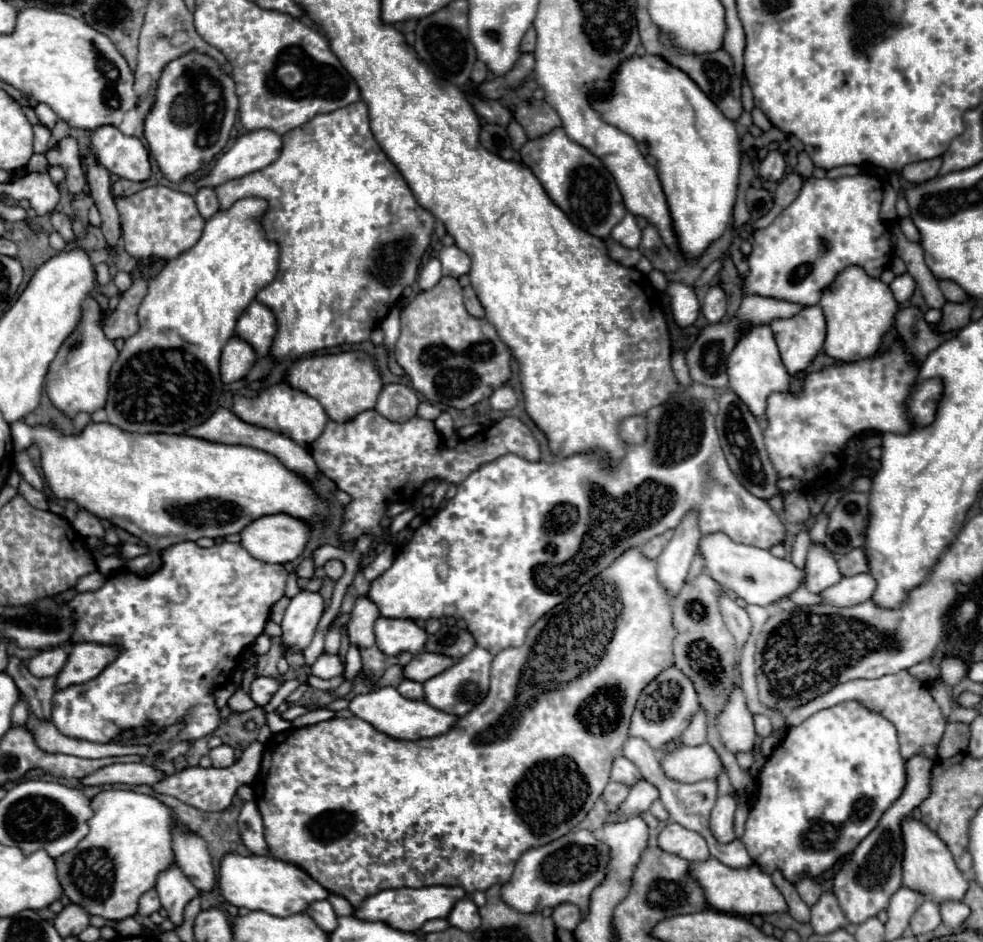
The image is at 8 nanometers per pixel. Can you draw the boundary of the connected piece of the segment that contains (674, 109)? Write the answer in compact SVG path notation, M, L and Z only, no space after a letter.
M635 56L629 62L623 62L621 70L613 76L613 90L607 102L601 102L597 98L595 108L609 124L625 130L637 142L645 142L651 150L651 156L655 154L657 172L671 212L679 254L687 262L697 262L709 248L709 244L721 238L733 216L741 162L739 134L735 122L725 118L725 114L701 92L701 88L685 72L669 66L663 58L657 56Z

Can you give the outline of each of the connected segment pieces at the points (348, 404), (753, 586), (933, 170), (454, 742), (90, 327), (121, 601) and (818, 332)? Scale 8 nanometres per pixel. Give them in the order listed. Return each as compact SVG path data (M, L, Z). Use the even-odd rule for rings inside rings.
M343 352L335 356L307 356L297 362L285 372L285 382L291 388L299 388L311 398L315 398L327 412L327 416L335 422L345 422L355 418L359 412L371 410L377 404L377 396L383 388L379 372L373 368L371 358L361 352L361 360L357 352Z
M713 532L713 534L701 536L699 554L703 556L705 570L709 572L709 576L713 580L717 580L725 590L735 592L747 604L769 606L769 604L777 602L779 598L795 592L795 588L801 584L801 578L803 578L803 572L797 566L793 566L789 560L779 560L769 550L733 542L723 532Z
M937 156L937 158L931 158L931 160L923 160L923 162L913 162L913 164L907 164L901 174L907 182L911 184L917 184L917 182L925 182L929 178L935 178L939 174L939 168L943 164L943 156Z
M629 548L629 550L625 550L621 556L617 556L603 572L599 572L599 574L593 578L593 586L589 586L589 584L581 586L573 596L569 596L567 600L563 600L561 604L557 604L553 610L549 610L545 616L541 616L541 618L529 628L523 646L519 646L519 648L505 648L505 650L501 650L501 652L493 658L493 664L491 664L491 688L489 688L485 700L483 700L481 704L477 704L469 714L457 718L457 722L453 724L453 728L451 728L447 734L433 736L433 738L419 738L419 740L413 740L413 742L407 742L407 740L393 740L393 738L389 738L389 736L377 732L369 722L365 722L365 720L361 720L361 718L355 718L355 716L353 716L353 718L331 718L331 720L327 720L327 722L319 722L319 724L313 724L313 726L291 728L291 730L285 730L285 732L281 732L281 734L273 734L273 736L269 738L269 742L265 744L267 750L263 752L261 770L259 770L259 774L257 774L257 780L253 782L255 800L257 800L257 806L259 806L261 816L263 816L265 840L267 840L267 844L269 844L271 854L273 854L275 858L283 860L283 862L289 862L289 864L299 866L299 868L305 870L313 880L321 882L321 886L325 886L329 892L347 898L351 906L359 906L367 896L373 896L373 894L377 894L379 890L401 888L401 886L409 886L409 888L413 888L413 886L421 886L421 888L423 888L423 886L447 886L447 888L459 886L459 888L463 888L463 890L471 896L471 894L477 892L477 890L483 890L483 892L485 892L485 890L491 888L493 884L505 884L505 882L511 878L513 868L515 868L519 856L521 856L525 850L543 846L543 844L547 844L547 842L553 842L553 840L565 836L571 828L575 828L575 826L587 816L587 812L591 810L591 806L595 804L595 800L601 796L603 788L607 786L609 774L611 774L611 764L613 764L615 758L619 758L619 756L623 754L623 742L625 742L627 736L629 736L629 734L627 734L627 730L629 730L629 718L631 718L631 714L633 714L633 708L635 708L635 702L637 702L639 694L643 692L643 688L645 688L649 682L653 682L663 670L671 668L673 662L675 662L675 656L673 656L673 638L677 636L677 630L675 630L675 626L673 626L673 600L675 600L675 598L673 598L673 596L661 586L661 582L657 580L657 562L645 558L643 552L641 552L641 548ZM597 620L601 620L601 624L603 624L603 630L601 630L601 632L597 632L597 626L593 626L593 622L597 622Z
M89 298L83 304L83 318L77 330L63 342L55 360L47 372L47 396L51 404L73 418L79 412L93 414L95 410L103 408L107 402L109 392L109 370L117 360L119 352L113 342L109 342L101 330L101 308L99 304Z
M191 540L179 542L179 544L173 544L173 546L165 548L161 552L161 560L163 560L163 566L155 574L151 574L147 578L139 578L137 574L123 570L123 572L111 576L99 590L95 590L95 592L81 592L81 594L77 594L69 602L69 606L73 608L75 618L77 618L77 626L75 626L75 632L73 632L73 642L115 642L115 644L121 646L121 654L119 654L117 662L109 664L97 678L93 678L89 682L83 682L83 684L67 686L67 688L57 690L53 694L51 722L57 726L57 730L61 734L65 734L69 738L77 738L77 740L89 740L89 742L97 742L97 744L107 744L113 736L117 736L119 732L123 732L127 728L145 728L145 726L151 726L151 724L171 726L177 720L185 718L187 724L179 732L179 738L181 740L193 740L193 738L201 738L201 736L211 734L219 726L219 720L221 718L219 718L219 710L215 708L213 692L217 690L217 686L221 682L225 682L229 678L231 670L237 666L237 662L239 662L239 658L243 654L243 648L247 648L249 644L253 644L253 640L263 632L265 622L269 618L271 606L279 598L283 598L285 582L287 582L287 570L281 564L261 562L261 560L253 558L241 544L229 544L229 542L221 542L221 544L215 544L211 548L201 548L195 542L191 542Z
M807 306L801 314L771 322L781 360L789 374L803 372L821 352L825 342L825 316L819 306Z

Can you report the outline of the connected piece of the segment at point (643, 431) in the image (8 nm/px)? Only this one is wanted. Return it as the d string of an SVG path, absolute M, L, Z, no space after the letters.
M631 416L621 422L621 438L629 444L643 444L647 438L647 422L643 416Z

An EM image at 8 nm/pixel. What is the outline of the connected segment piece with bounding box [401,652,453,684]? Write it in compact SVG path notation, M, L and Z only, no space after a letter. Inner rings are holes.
M419 652L413 656L413 660L409 664L401 666L401 672L403 672L403 678L423 684L425 680L437 676L451 664L453 662L449 662L449 658L437 658L437 654L421 654Z

